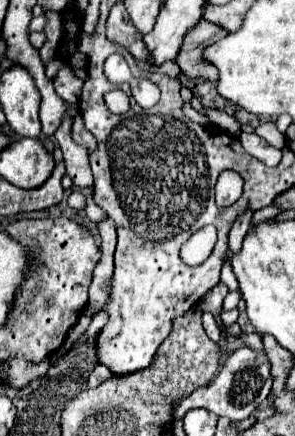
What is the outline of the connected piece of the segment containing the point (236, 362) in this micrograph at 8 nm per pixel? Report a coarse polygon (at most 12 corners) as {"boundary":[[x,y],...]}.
{"boundary":[[243,346],[213,384],[175,404],[249,418],[271,392],[269,360]]}

